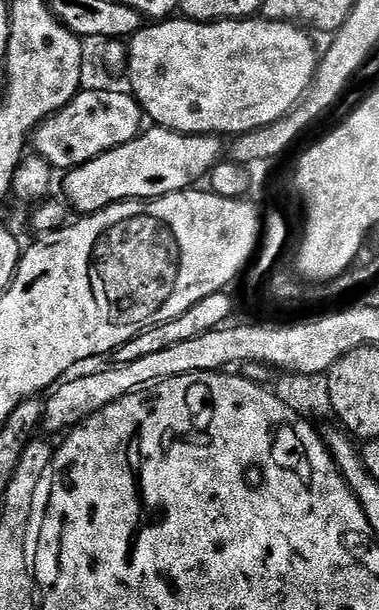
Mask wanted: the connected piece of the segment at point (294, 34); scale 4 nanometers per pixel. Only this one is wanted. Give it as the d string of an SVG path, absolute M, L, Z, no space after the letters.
M181 16L158 20L143 25L142 30L128 40L125 65L125 69L130 70L128 90L141 104L143 115L163 130L207 136L250 133L280 120L305 97L320 57L305 32L293 22L272 22L261 16L217 22L192 22Z

